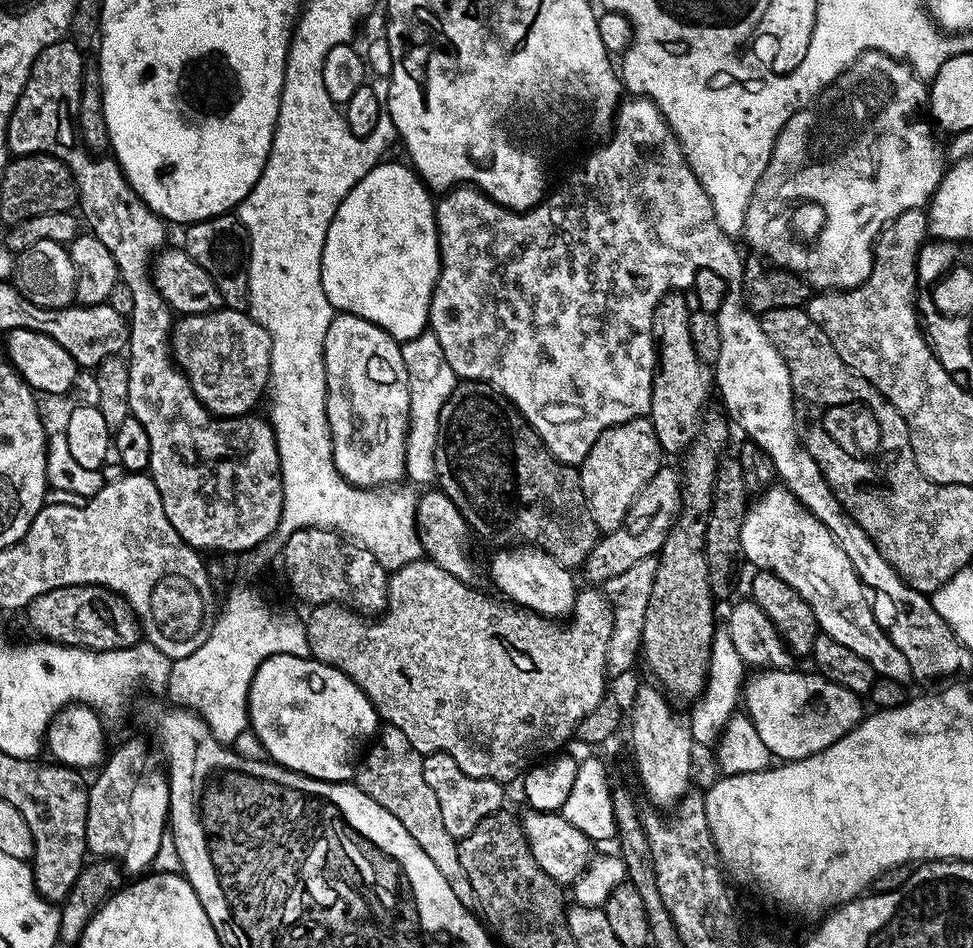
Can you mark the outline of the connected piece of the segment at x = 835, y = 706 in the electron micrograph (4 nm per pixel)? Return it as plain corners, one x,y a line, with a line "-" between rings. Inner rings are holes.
760,670
742,688
742,704
762,742
781,761
801,760
826,750
852,732
865,715
861,697
819,674
797,670

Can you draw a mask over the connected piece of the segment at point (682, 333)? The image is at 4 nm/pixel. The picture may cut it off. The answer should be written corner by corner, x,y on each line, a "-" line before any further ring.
680,290
665,294
654,310
652,323
652,339
656,341
656,373
652,379
650,419
664,454
687,452
693,438
700,432
706,415
704,407
712,392
714,396
714,372
698,358
698,350
694,350
694,338
690,334
693,309
688,308
688,300
684,296
685,293

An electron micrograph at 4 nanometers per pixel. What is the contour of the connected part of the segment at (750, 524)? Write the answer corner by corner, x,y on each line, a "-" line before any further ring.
768,486
749,503
748,513
742,522
742,556
753,564
753,569
772,572
786,582
814,610
819,631
825,636
850,646
854,654
866,658
877,676
894,678
906,686
913,683
910,662
902,650
892,644
887,631
876,621
868,605
869,593
858,578
846,550
796,501
783,486

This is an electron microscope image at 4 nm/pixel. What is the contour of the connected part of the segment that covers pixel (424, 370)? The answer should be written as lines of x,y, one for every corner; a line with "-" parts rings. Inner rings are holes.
430,330
403,341
400,349
410,390
404,475
409,481
413,480
411,481
413,485
428,486
436,479
434,442
438,442
438,414
442,414
442,406
446,406
450,394
456,389
458,377
454,374
454,370
450,370
450,362
446,362
446,354
442,354
442,342
438,342
438,338

